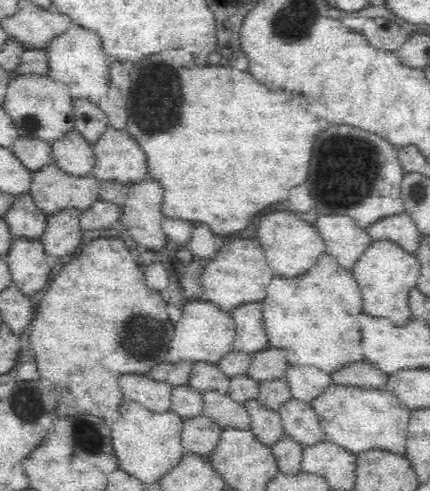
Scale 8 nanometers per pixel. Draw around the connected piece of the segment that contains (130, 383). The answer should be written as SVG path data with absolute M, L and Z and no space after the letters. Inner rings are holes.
M148 374L122 375L118 377L118 387L124 397L152 413L169 410L171 385L155 382ZM146 375L146 377L144 377Z

